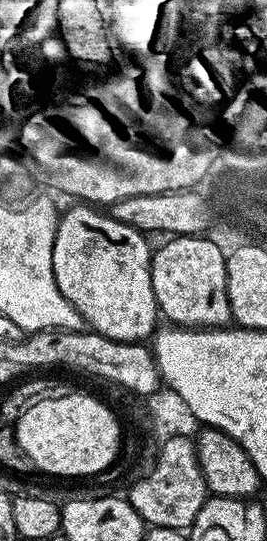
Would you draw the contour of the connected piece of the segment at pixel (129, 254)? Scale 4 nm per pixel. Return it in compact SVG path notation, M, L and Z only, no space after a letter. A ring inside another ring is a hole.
M88 204L72 205L76 206L59 215L53 244L54 280L62 296L97 334L115 342L151 339L157 329L158 307L152 287L154 250L148 247L149 239L130 224L114 220L111 213L99 214L99 209Z

